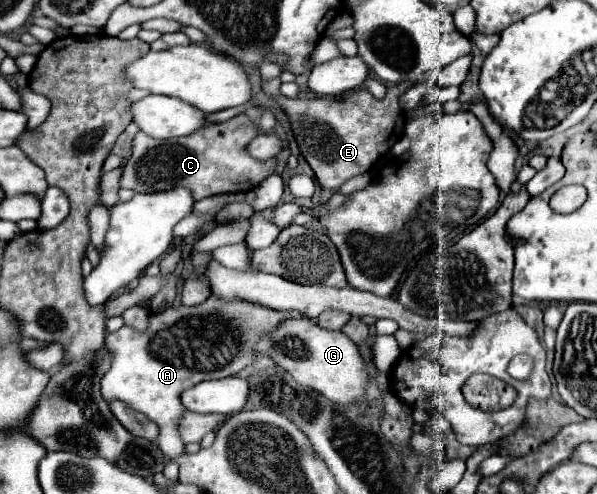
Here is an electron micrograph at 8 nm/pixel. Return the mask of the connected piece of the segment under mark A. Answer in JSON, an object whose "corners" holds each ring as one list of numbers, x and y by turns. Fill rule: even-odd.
{"corners":[[211,295,203,303,195,307,185,307,185,305,173,305,167,307,165,311,151,313,149,315,149,327,145,331,137,331,133,327,121,327,115,333,107,333,105,337,105,347,111,353,111,369,105,373,101,379,101,395,105,401,121,399,135,411,145,413,149,419,153,419,159,429,161,429,161,451,169,455,171,459,179,457,185,453,185,445,179,437,179,419,185,413,185,407,181,403,181,393,201,381,207,379,223,379,237,375,243,371,247,365,253,363,253,345,261,339,261,335,275,331,285,319,289,319,289,313,275,311,257,303,241,301,241,299,231,299,225,301,217,295],[197,361,207,361,207,367,197,365]]}

